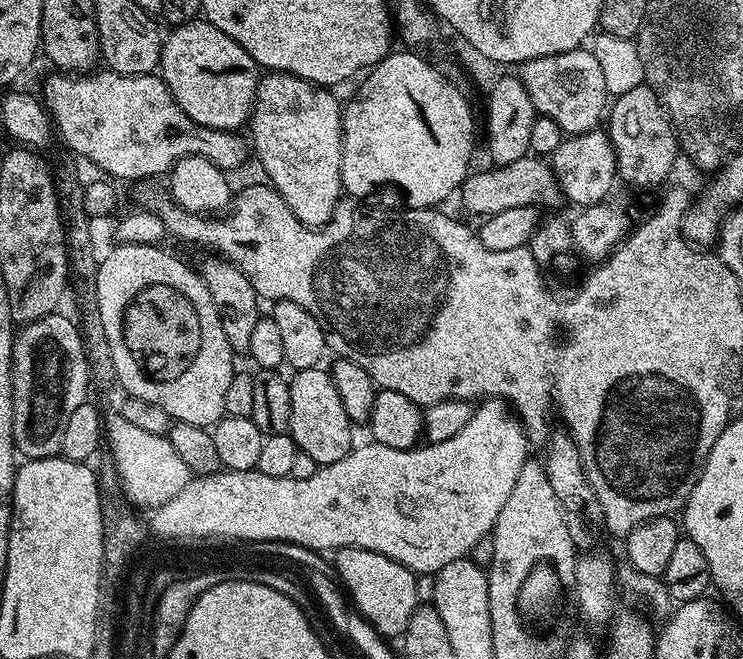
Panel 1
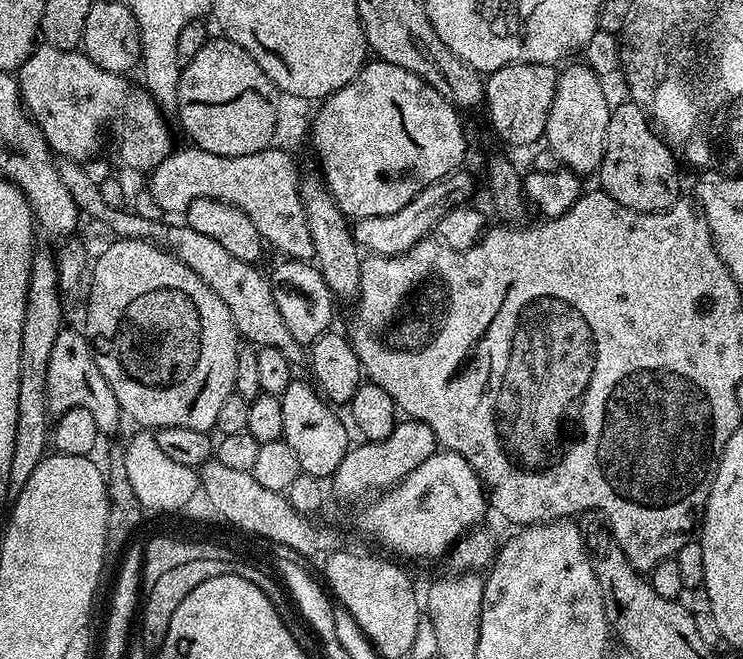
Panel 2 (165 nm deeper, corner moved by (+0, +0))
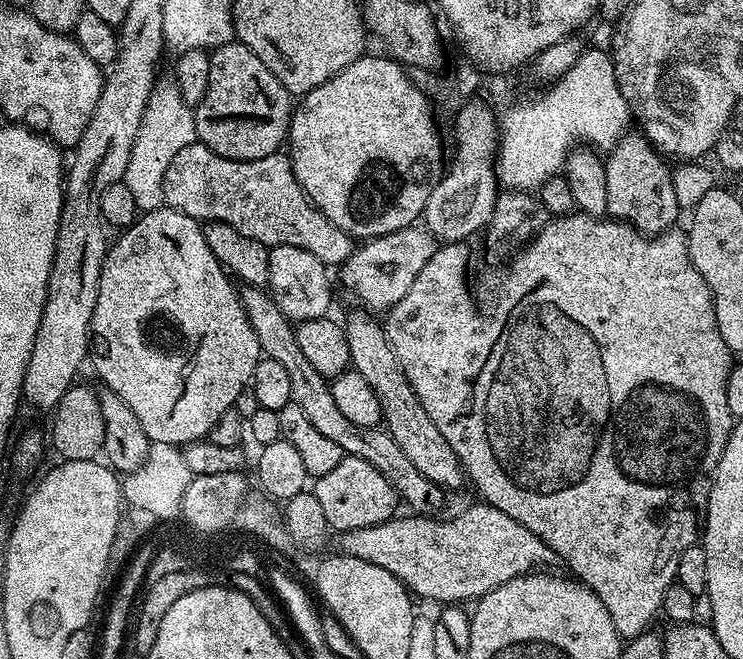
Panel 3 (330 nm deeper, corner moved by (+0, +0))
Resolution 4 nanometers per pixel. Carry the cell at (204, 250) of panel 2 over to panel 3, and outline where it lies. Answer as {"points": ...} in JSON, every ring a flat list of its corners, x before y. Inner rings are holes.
{"points":[[247,286,241,287,239,294,242,306,246,310,246,316,250,318,250,324,254,326,254,334,260,343,261,353,267,359,281,364,289,372,292,403,297,404,306,413,306,418,310,418,312,425,324,437,331,438,347,455,362,458,366,462,370,462,370,466,377,468,388,479,390,486,394,486,397,497,403,503,405,500,412,507,409,509,413,513,421,516,432,516,439,513,436,511,444,504,445,489,430,482,430,478,422,475,414,466,414,462,410,462,410,458,406,458,402,446,398,446,398,442,394,442,392,435,383,427,354,426,354,422,350,422,350,418,346,418,340,413,338,406,334,406,331,383,322,373,314,370,314,366,310,362,306,362,306,354,302,354,302,350,298,350,293,321,287,320,282,314,282,310,278,310,271,295,264,288]]}

